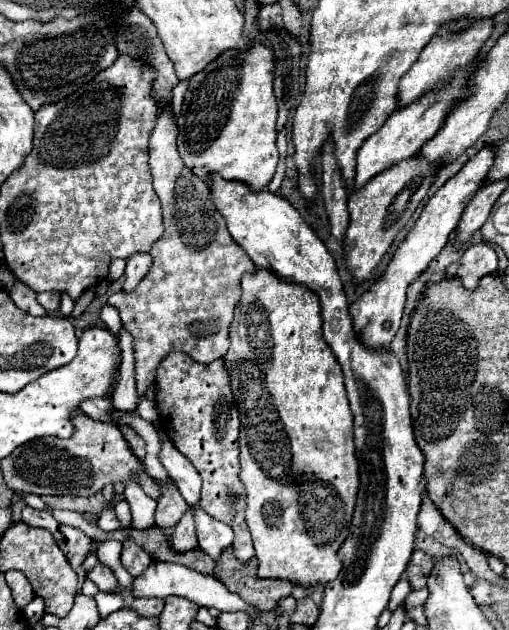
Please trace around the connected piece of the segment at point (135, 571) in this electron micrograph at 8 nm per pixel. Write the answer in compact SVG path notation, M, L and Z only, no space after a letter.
M132 539L124 541L124 547L122 547L122 565L124 565L124 569L132 577L140 575L140 571L144 571L150 565L150 561L152 561L152 557L140 545L136 545Z

